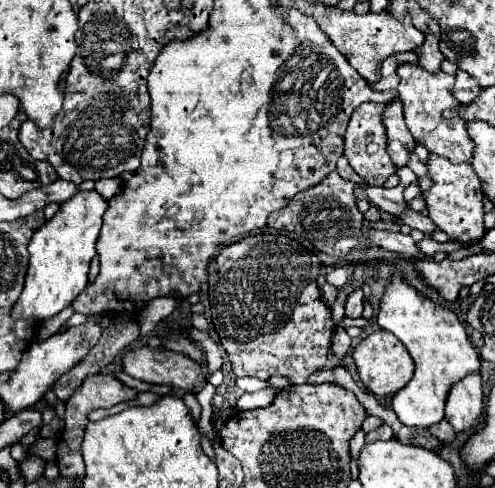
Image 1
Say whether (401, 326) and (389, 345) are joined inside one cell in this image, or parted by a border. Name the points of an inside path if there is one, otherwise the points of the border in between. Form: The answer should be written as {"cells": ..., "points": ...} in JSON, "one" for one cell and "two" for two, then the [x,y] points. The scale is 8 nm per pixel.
{"cells":"two","points":[[378,328],[385,329],[394,334],[402,342],[402,345],[406,347],[415,363],[415,373],[412,378]]}

